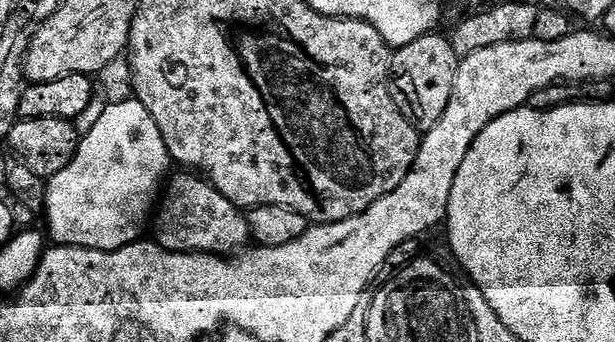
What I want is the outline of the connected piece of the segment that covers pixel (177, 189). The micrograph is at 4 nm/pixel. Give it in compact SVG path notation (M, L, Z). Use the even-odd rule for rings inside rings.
M194 172L178 173L182 174L175 178L173 175L165 183L164 193L157 203L152 218L153 241L177 254L230 256L241 251L241 246L251 241L246 214L239 207L233 206L205 177Z

